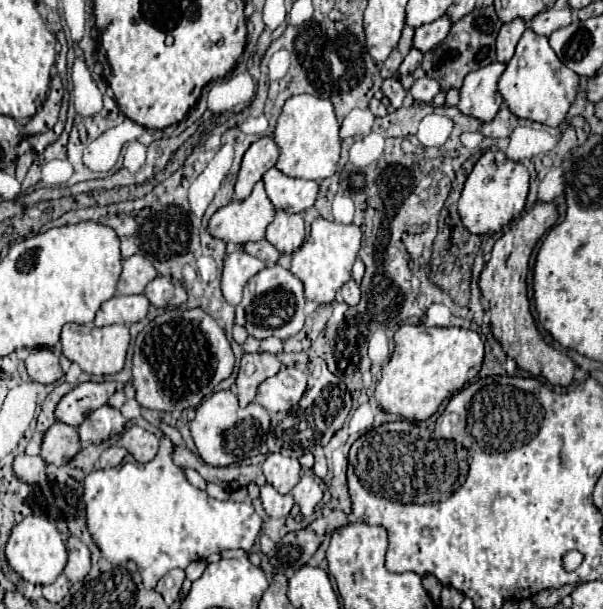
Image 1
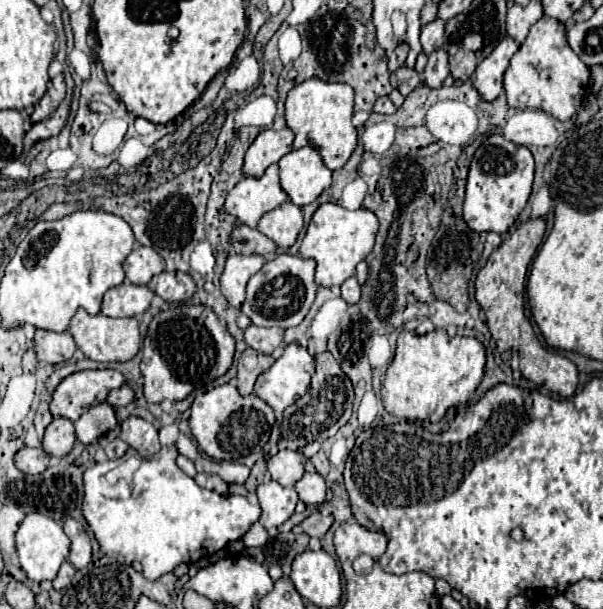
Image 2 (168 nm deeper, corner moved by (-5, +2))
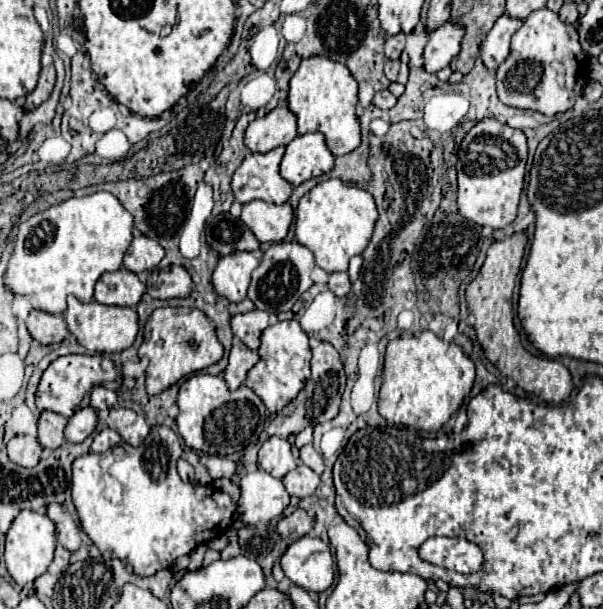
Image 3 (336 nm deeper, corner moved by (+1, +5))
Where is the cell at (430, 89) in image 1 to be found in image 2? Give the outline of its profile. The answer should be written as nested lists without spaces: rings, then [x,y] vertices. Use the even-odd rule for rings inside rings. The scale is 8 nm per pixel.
[[[437,50],[429,56],[429,62],[423,72],[423,82],[431,88],[443,86],[443,80],[449,76],[449,66],[447,66],[447,54],[443,50]]]

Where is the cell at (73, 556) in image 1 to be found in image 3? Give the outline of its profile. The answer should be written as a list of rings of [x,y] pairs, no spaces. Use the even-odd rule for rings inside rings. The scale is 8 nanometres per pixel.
[[[49,503],[47,505],[47,515],[55,523],[55,533],[57,533],[59,545],[63,545],[69,551],[79,549],[79,545],[81,545],[79,527],[77,527],[75,519],[71,517],[71,513],[59,503]]]

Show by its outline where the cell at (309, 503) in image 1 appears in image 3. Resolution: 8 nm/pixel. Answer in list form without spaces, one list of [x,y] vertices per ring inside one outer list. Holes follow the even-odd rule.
[[[303,463],[297,465],[297,469],[289,471],[285,477],[283,477],[283,483],[285,483],[285,489],[289,495],[295,495],[295,497],[307,497],[307,495],[313,495],[315,489],[319,487],[319,475],[305,467]]]

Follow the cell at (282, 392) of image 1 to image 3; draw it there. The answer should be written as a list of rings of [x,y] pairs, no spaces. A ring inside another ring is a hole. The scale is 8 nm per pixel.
[[[287,319],[287,321],[277,321],[269,325],[261,333],[261,345],[259,345],[259,363],[255,363],[245,379],[245,385],[251,387],[259,399],[265,403],[269,411],[281,411],[289,401],[297,397],[297,393],[305,387],[311,371],[309,371],[309,361],[311,361],[311,347],[307,333],[301,329],[299,321]]]

